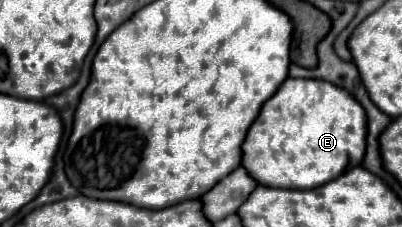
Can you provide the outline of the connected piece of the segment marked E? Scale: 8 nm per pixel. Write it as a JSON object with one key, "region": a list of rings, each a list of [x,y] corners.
{"region":[[[287,78],[281,88],[269,98],[257,120],[251,124],[243,142],[243,166],[257,176],[263,186],[275,188],[315,188],[329,180],[335,180],[349,168],[357,168],[363,162],[367,148],[367,114],[363,106],[343,88],[307,78]]]}

